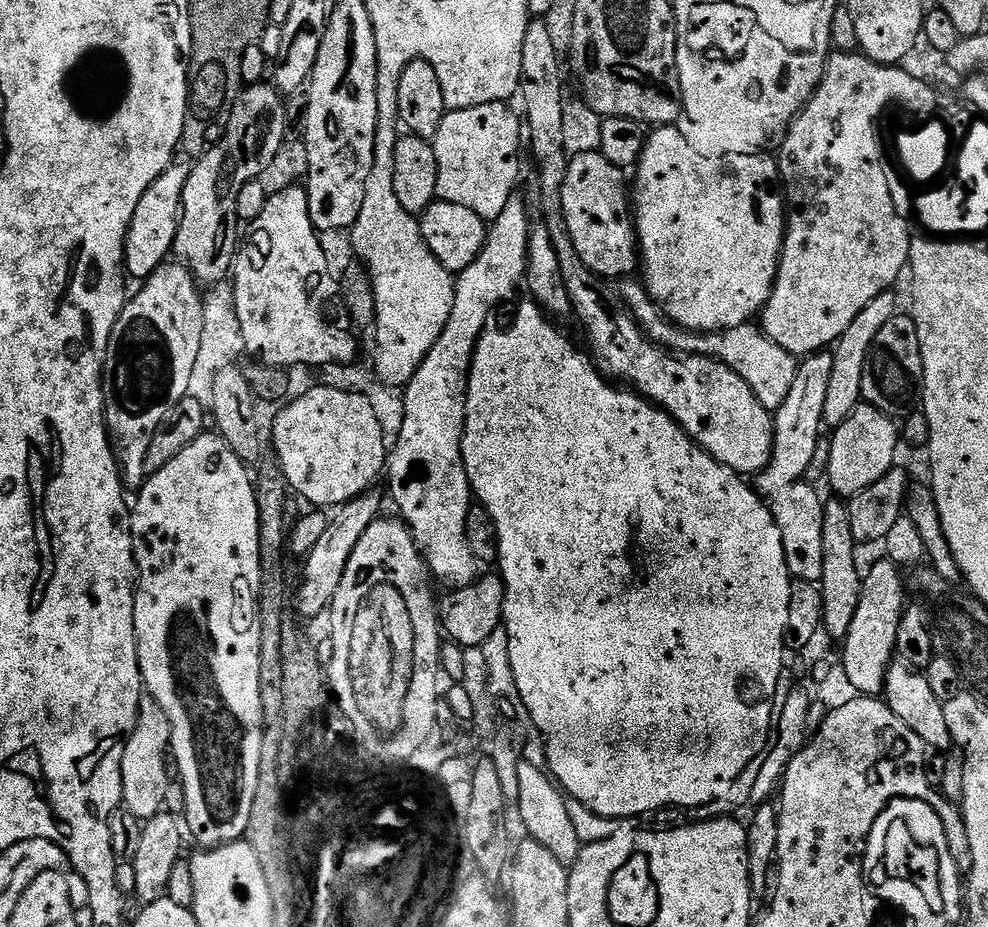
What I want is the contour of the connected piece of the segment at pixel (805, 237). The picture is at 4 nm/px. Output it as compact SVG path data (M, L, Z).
M833 51L829 55L828 65L824 68L824 76L820 79L815 94L800 109L796 119L792 121L791 128L788 129L787 136L779 145L780 179L782 192L786 197L786 231L784 249L780 252L780 268L776 272L776 285L770 294L768 305L764 307L762 313L762 327L765 334L774 342L778 342L778 346L782 346L782 350L786 350L790 355L803 358L811 356L813 352L822 352L829 346L835 345L846 330L846 326L850 326L850 322L854 322L854 318L858 318L858 314L862 314L864 307L870 302L874 302L874 298L878 298L878 294L889 291L893 287L892 283L903 272L905 275L906 269L909 267L908 256L910 255L907 231L904 229L904 223L901 222L900 217L893 211L892 200L888 200L888 184L884 184L884 172L880 172L880 152L876 152L876 136L872 136L872 116L876 116L876 112L880 112L880 108L884 108L884 104L888 104L888 100L900 100L900 104L908 104L908 108L913 108L915 112L923 112L928 103L926 88L928 88L927 81L906 74L906 70L902 70L898 66L875 64L867 56L856 52Z

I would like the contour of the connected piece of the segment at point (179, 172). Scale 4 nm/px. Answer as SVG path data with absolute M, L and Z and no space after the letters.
M183 154L177 155L168 169L157 178L142 194L142 202L138 202L138 210L134 210L134 218L130 222L128 241L124 243L124 267L127 275L137 282L149 280L173 255L176 247L176 235L180 229L180 218L184 207L184 191L190 178L194 164Z

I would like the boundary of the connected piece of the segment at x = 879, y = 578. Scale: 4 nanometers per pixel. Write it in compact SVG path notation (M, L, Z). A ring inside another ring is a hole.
M888 558L878 561L870 576L863 579L861 600L848 636L842 640L844 676L853 688L853 693L861 696L876 698L883 693L888 667L894 663L896 656L898 626L906 607L906 599L904 600L904 580L890 561Z

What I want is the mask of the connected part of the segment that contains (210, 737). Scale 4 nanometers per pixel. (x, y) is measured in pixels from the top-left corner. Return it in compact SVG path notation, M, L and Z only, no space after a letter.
M202 434L194 442L190 442L190 446L186 446L181 452L168 462L166 466L162 466L162 470L151 473L144 487L138 492L140 501L135 501L134 515L132 517L132 536L136 540L136 559L138 561L138 587L136 589L136 641L140 643L140 672L144 675L144 687L147 695L163 709L168 716L168 720L172 724L172 743L170 745L171 755L180 763L180 776L184 779L184 791L182 797L185 801L186 819L188 821L188 831L191 839L197 840L200 846L205 849L220 848L224 844L234 844L245 839L244 836L248 832L248 828L253 827L251 814L253 813L255 795L258 791L259 776L257 771L262 763L262 740L264 736L264 712L263 712L263 696L262 696L262 682L260 675L262 674L262 642L263 642L263 623L260 620L260 602L259 595L261 589L264 587L265 572L263 570L263 560L260 557L260 512L259 502L257 500L257 485L248 477L249 469L245 463L240 460L238 454L229 446L227 441L220 434L208 436L209 434Z

